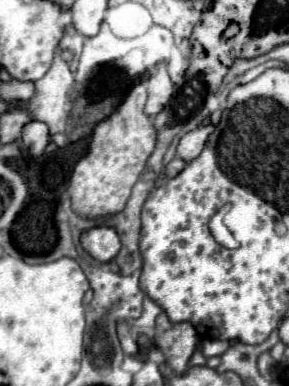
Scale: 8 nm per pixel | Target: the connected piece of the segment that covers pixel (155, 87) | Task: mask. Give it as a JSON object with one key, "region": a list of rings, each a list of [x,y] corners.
{"region":[[[159,64],[157,72],[153,76],[149,76],[147,82],[149,82],[149,100],[145,104],[145,112],[149,116],[155,116],[165,108],[165,104],[169,102],[169,98],[173,94],[173,82],[167,74],[167,66]]]}

